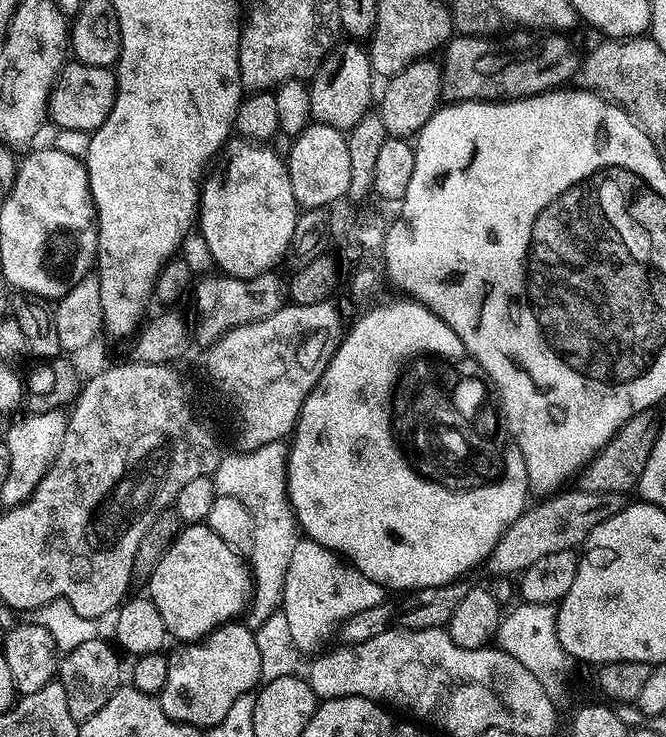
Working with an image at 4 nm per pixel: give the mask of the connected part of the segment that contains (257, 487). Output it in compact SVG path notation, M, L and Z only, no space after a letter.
M275 440L257 448L232 452L229 456L228 453L221 455L211 475L216 484L216 494L238 498L238 502L250 510L250 518L254 518L254 546L250 553L254 595L242 616L243 623L253 630L262 626L272 614L281 611L286 570L290 567L290 558L294 555L298 539L296 516L288 501L288 449L289 445L284 440Z

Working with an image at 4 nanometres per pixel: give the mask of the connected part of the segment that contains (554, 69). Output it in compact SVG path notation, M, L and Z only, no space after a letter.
M516 30L513 36L501 35L499 38L491 36L462 36L459 34L453 35L448 43L442 49L444 60L440 64L440 90L443 99L448 102L459 102L462 100L521 100L527 96L537 96L543 92L551 92L557 88L565 87L575 77L576 71L580 69L582 59L581 53L576 53L576 48L567 40L565 33L560 30Z

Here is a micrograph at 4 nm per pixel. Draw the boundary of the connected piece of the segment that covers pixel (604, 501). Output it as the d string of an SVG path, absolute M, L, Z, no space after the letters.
M561 491L559 494L549 495L541 504L533 503L523 514L509 526L498 538L492 553L486 561L489 568L496 576L512 576L524 572L538 558L546 558L546 554L555 552L571 552L583 545L587 536L592 533L594 526L606 522L614 514L618 514L624 507L626 500L619 492L610 494L594 494L593 492Z

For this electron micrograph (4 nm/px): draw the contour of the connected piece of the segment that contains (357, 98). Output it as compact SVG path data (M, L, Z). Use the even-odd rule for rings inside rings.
M352 38L345 39L343 42L332 45L331 52L324 57L319 70L310 77L308 89L313 121L317 124L334 126L339 132L347 133L349 128L362 122L362 118L373 107L374 73L372 60L367 54L365 45L360 45L363 43Z

